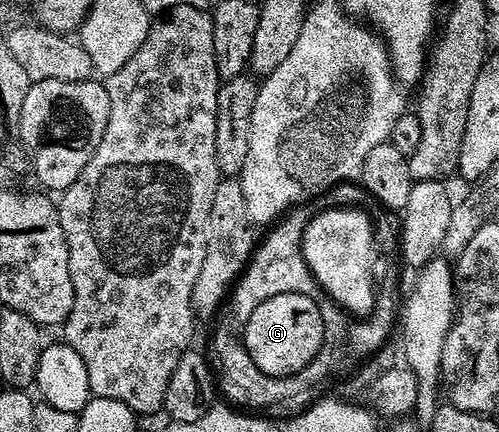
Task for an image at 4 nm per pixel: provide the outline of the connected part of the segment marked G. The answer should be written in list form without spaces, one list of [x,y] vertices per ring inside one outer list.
[[[289,289],[269,295],[257,303],[240,336],[240,342],[252,357],[256,369],[272,377],[284,377],[304,369],[327,339],[326,321],[318,302],[304,293]]]

